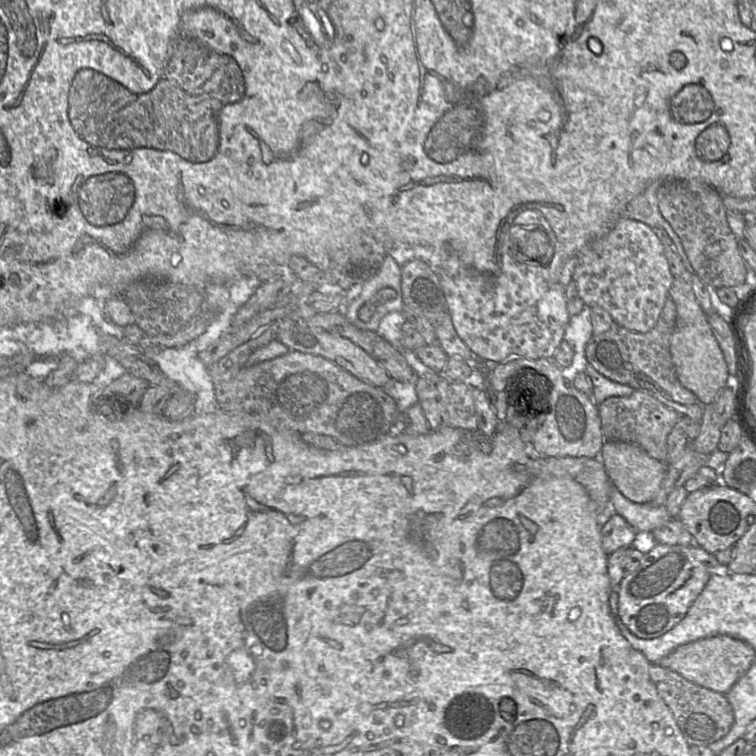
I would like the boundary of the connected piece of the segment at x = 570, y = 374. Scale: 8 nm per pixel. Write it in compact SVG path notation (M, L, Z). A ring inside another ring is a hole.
M584 306L579 314L570 317L565 328L563 340L572 347L574 356L572 363L562 368L562 376L570 383L578 372L586 371L588 365L585 358L585 346L593 335L590 311L590 307Z

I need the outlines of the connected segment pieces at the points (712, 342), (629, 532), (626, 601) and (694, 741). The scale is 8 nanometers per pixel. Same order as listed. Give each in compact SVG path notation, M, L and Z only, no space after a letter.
M675 277L668 296L676 306L675 327L670 338L670 354L676 376L682 386L698 398L700 404L711 404L728 379L723 353L712 334L707 315L695 299L691 284L682 277Z
M608 512L600 533L602 548L609 555L619 549L631 547L637 532L622 516Z
M657 544L643 555L639 567L624 576L616 587L618 618L627 629L641 639L657 638L677 623L704 589L711 575L723 571L714 554L696 544Z
M650 663L649 676L690 746L708 746L729 732L734 723L734 712L724 694L690 682L677 672L659 664Z

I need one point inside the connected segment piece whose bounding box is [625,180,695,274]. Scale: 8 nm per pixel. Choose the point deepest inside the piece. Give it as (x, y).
(644, 207)

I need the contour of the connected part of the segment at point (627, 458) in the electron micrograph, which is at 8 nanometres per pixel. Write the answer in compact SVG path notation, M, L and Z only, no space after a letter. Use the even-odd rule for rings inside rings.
M604 441L599 457L611 484L629 501L637 504L652 502L658 495L667 472L667 464L650 457L636 444Z

